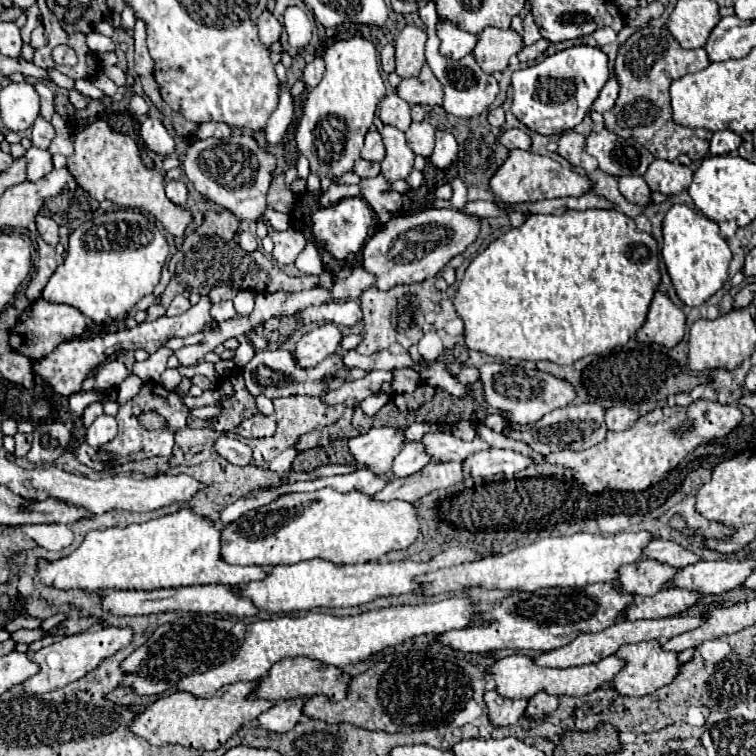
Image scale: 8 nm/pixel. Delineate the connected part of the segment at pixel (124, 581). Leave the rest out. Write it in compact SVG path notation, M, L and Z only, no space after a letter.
M183 508L143 524L125 528L93 530L81 546L59 560L37 560L39 580L45 586L59 590L155 590L179 588L195 584L225 584L243 586L251 580L265 578L261 566L231 566L221 560L221 532L193 510Z

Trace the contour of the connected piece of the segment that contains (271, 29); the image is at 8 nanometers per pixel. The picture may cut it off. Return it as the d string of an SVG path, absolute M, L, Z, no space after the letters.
M267 10L259 16L257 28L259 28L259 38L261 38L261 42L263 42L263 46L267 46L267 48L279 40L281 30L283 30L283 26L279 24L279 20L277 20L273 14L269 14Z

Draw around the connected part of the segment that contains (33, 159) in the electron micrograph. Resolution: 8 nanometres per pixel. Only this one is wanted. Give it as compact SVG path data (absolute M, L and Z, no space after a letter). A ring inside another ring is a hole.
M35 146L27 150L25 154L27 160L27 180L29 182L37 182L41 180L45 174L49 174L53 170L53 162L51 162L51 154L47 150L37 150Z

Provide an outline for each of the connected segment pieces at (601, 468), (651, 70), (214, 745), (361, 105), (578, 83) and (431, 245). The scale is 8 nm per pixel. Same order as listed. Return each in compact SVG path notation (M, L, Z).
M695 400L689 406L655 408L653 412L641 416L631 428L621 432L607 432L605 440L589 450L583 452L561 450L547 456L534 452L523 442L492 431L482 423L477 425L477 433L493 448L510 449L530 456L535 464L547 462L567 468L573 474L573 480L581 484L583 492L587 494L599 494L605 490L641 492L647 490L651 484L663 480L663 476L669 470L673 470L697 446L727 436L735 426L739 426L741 420L743 414L737 406L723 406L719 402Z
M645 26L645 28L637 30L619 48L617 58L615 58L613 70L615 70L615 78L619 82L619 98L617 98L615 106L603 114L605 128L621 138L633 138L635 142L645 146L655 158L665 158L665 160L673 162L679 154L687 154L691 160L703 160L709 152L709 138L713 132L711 130L693 130L693 128L685 128L685 126L679 126L673 122L673 110L669 104L669 86L673 80L677 80L689 72L699 72L707 66L709 66L709 56L705 52L705 48L695 48L695 50L681 48L679 42L675 40L675 36L667 28Z
M237 682L227 684L217 690L213 698L193 698L191 694L173 692L149 704L141 710L131 722L129 732L145 738L149 744L179 744L195 750L217 750L223 746L241 726L253 722L261 712L269 710L273 702L267 700L249 700L247 694L255 688L255 682Z
M361 36L339 40L327 48L323 60L327 66L325 76L319 86L309 90L295 136L299 154L309 160L311 172L321 180L351 172L355 160L361 158L359 152L363 148L363 138L373 124L375 108L385 96L377 50L369 40Z
M573 46L543 62L513 72L513 116L529 130L543 136L559 136L573 130L589 112L593 100L609 80L607 56L599 48Z
M427 208L411 216L391 218L363 248L365 272L375 276L377 290L389 290L399 284L415 284L437 276L437 272L471 242L477 240L481 218L453 208Z

